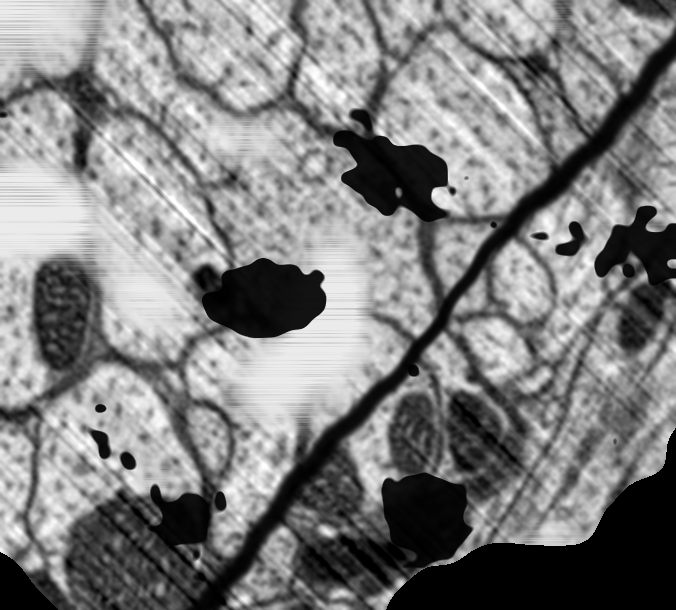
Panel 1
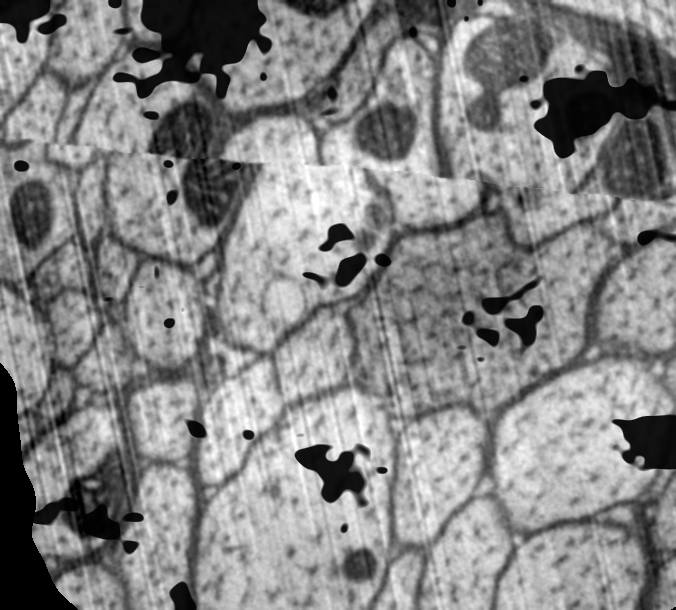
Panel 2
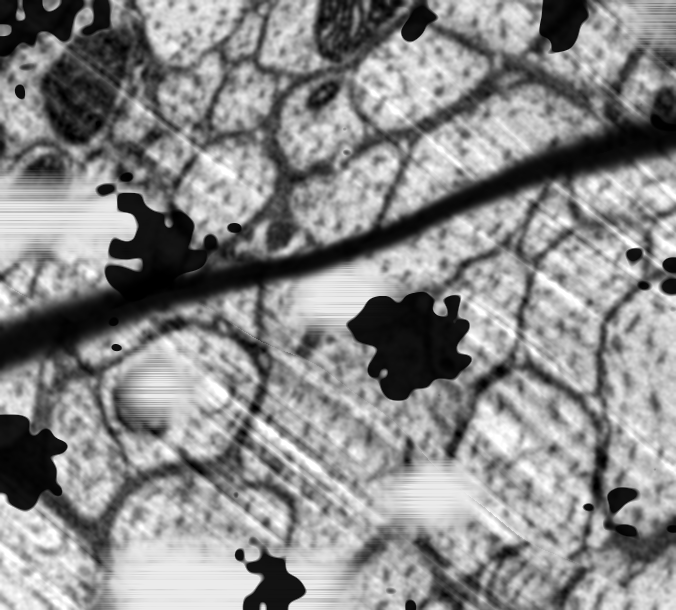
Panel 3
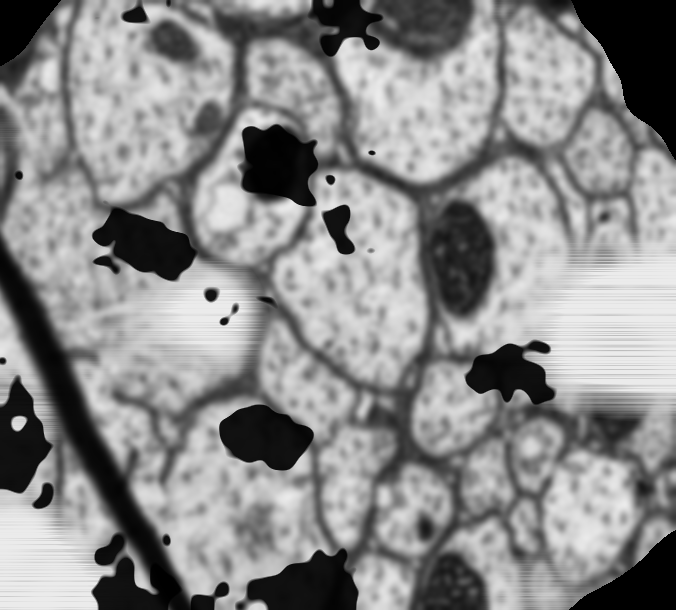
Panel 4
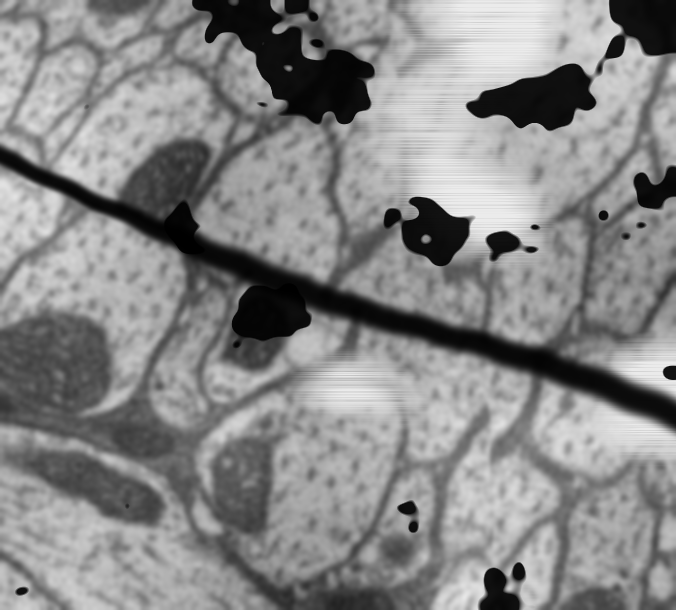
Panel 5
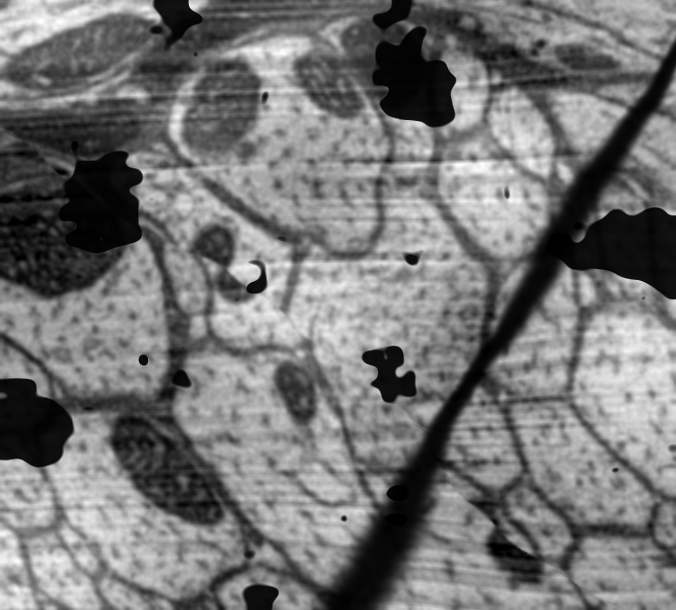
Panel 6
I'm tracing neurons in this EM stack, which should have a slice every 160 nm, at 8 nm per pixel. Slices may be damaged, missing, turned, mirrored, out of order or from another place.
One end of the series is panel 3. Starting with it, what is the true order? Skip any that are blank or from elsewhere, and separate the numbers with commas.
3, 4, 5, 2, 6, 1

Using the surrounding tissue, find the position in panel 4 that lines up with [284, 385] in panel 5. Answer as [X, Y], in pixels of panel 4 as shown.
[221, 163]

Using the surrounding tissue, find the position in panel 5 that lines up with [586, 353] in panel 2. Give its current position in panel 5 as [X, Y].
[535, 388]

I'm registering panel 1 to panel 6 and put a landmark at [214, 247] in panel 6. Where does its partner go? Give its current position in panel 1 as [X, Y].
[267, 424]

